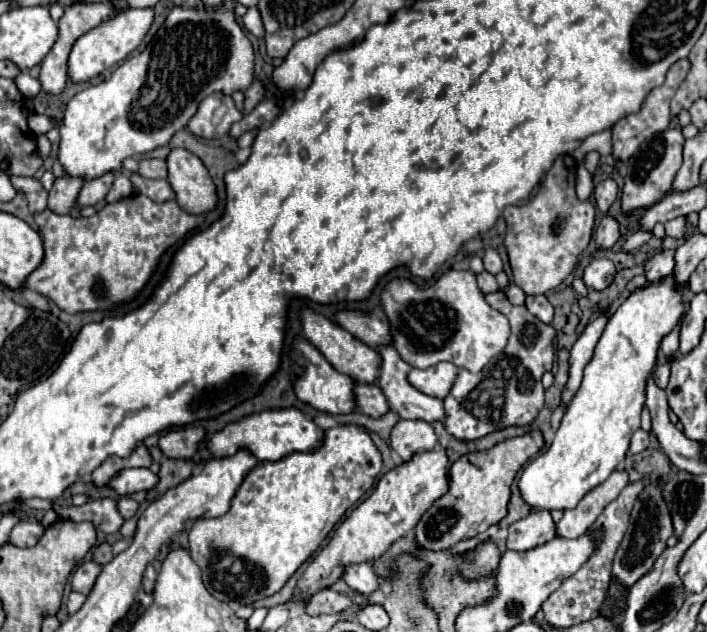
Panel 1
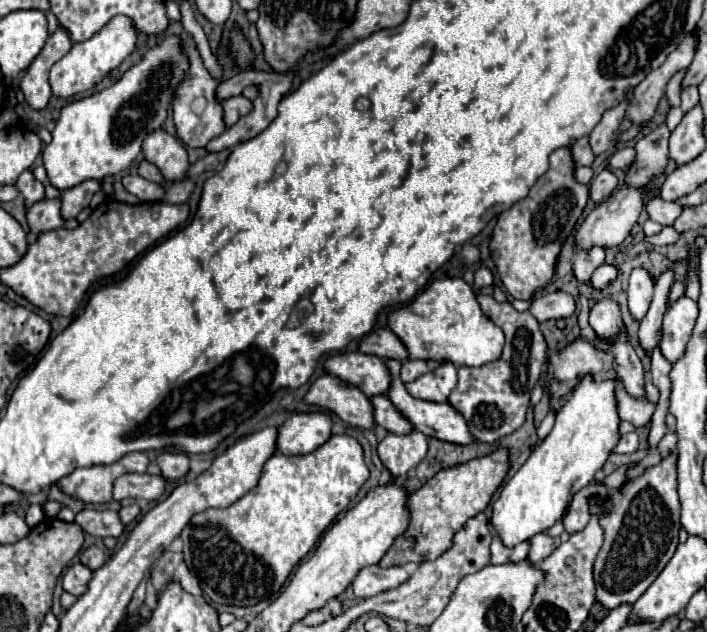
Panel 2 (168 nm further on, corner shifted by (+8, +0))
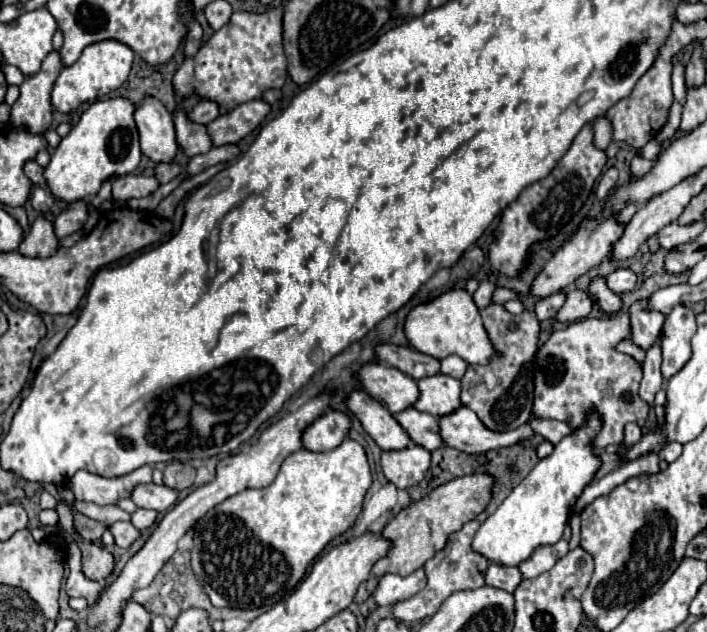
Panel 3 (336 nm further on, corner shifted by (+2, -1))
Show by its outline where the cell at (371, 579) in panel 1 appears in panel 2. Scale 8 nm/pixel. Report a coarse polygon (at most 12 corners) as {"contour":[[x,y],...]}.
{"contour":[[364,567],[352,581],[356,597],[374,597],[398,587],[402,567]]}

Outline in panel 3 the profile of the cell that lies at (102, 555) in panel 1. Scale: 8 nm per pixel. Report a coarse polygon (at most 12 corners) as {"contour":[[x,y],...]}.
{"contour":[[80,542],[82,572],[100,582],[112,574],[114,556]]}

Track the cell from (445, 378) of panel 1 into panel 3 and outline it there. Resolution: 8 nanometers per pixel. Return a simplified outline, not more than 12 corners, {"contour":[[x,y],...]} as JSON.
{"contour":[[418,380],[414,408],[442,418],[462,406],[460,380]]}

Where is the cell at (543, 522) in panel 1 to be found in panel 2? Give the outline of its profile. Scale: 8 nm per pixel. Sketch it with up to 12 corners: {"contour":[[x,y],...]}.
{"contour":[[494,535],[490,547],[492,563],[522,561],[528,557],[530,541],[504,547]]}

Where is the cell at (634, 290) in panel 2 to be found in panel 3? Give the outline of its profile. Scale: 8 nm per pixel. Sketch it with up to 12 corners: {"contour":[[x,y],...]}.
{"contour":[[630,306],[632,342],[642,350],[660,342],[664,314]]}

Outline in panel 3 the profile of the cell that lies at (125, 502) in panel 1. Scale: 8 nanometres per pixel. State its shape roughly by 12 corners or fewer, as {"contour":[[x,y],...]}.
{"contour":[[138,508],[132,524],[146,530],[156,522],[156,510]]}

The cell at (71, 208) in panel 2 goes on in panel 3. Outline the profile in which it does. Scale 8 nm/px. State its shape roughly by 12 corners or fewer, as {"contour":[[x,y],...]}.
{"contour":[[84,200],[70,204],[54,220],[56,236],[82,230],[88,208]]}

